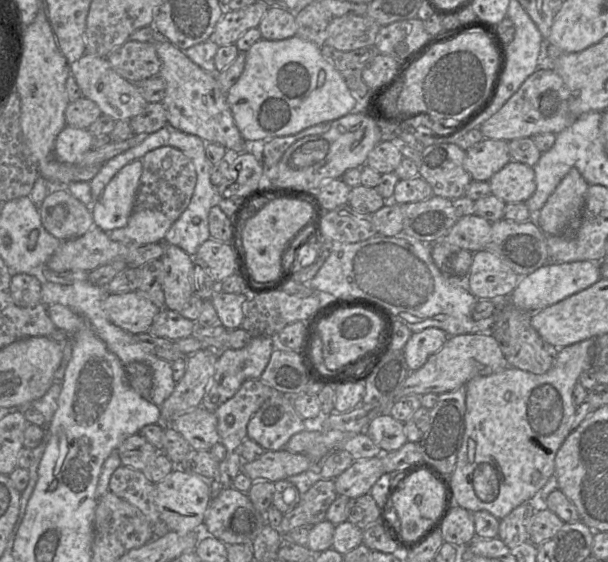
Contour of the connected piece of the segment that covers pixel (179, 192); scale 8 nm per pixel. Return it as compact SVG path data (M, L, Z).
M170 145L149 151L141 161L143 172L129 221L122 228L106 232L110 239L124 244L164 241L166 232L189 205L197 182L196 168L192 160Z

